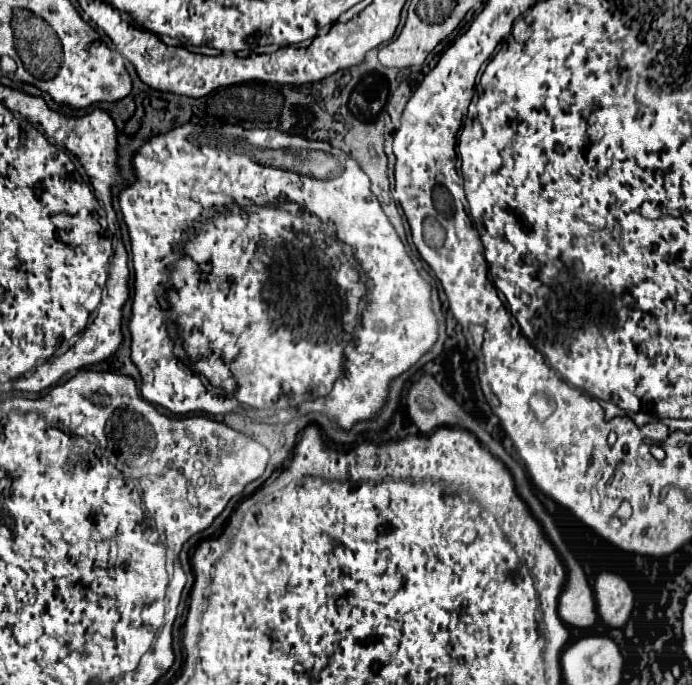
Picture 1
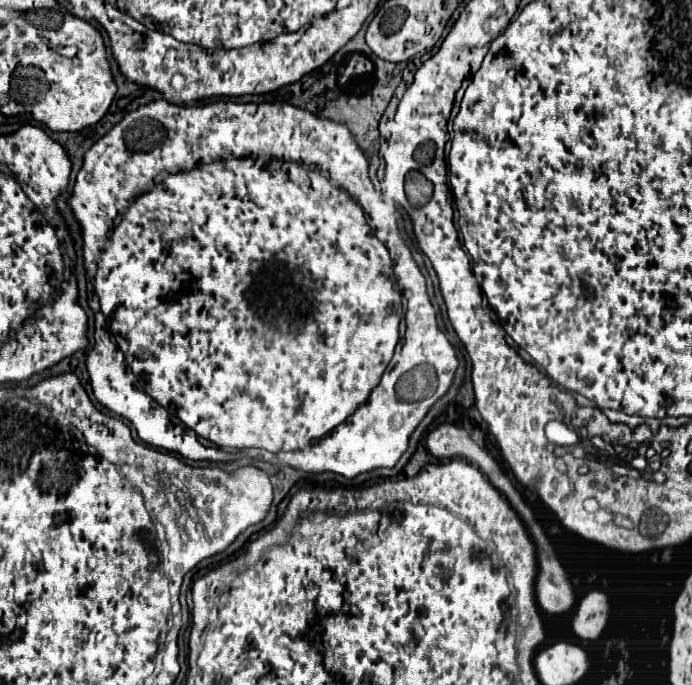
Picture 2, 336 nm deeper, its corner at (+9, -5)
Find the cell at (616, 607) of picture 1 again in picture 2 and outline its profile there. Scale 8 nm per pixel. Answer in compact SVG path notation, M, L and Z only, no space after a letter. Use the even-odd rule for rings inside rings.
M592 590L580 600L572 618L572 630L578 638L596 640L604 632L608 618L610 598L602 590Z

